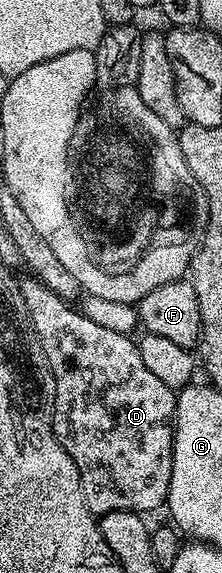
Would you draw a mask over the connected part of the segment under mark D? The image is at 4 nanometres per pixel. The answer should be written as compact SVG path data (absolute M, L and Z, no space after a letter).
M35 278L27 279L20 280L20 293L26 302L28 324L30 325L30 331L38 334L38 342L42 342L42 350L50 362L50 370L54 374L54 382L56 383L56 393L54 394L54 402L52 403L52 434L58 438L58 442L61 448L66 450L66 454L70 454L70 458L78 470L80 489L82 490L82 498L86 502L86 506L92 512L93 516L97 518L111 512L149 514L148 512L154 511L155 508L163 509L168 499L168 491L170 490L172 434L176 423L177 393L170 386L166 386L166 382L159 380L142 363L139 343L131 335L123 336L122 334L118 334L118 330L106 330L106 326L98 326L98 322L86 318L79 307L73 306L69 301L64 300L63 297L52 292L40 280Z

